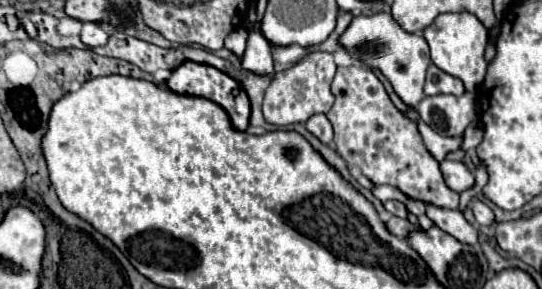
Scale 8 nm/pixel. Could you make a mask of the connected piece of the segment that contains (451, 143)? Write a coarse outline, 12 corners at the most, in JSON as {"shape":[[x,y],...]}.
{"shape":[[406,110],[418,126],[428,152],[438,162],[460,148],[462,138],[436,134],[420,120],[416,110]]}

